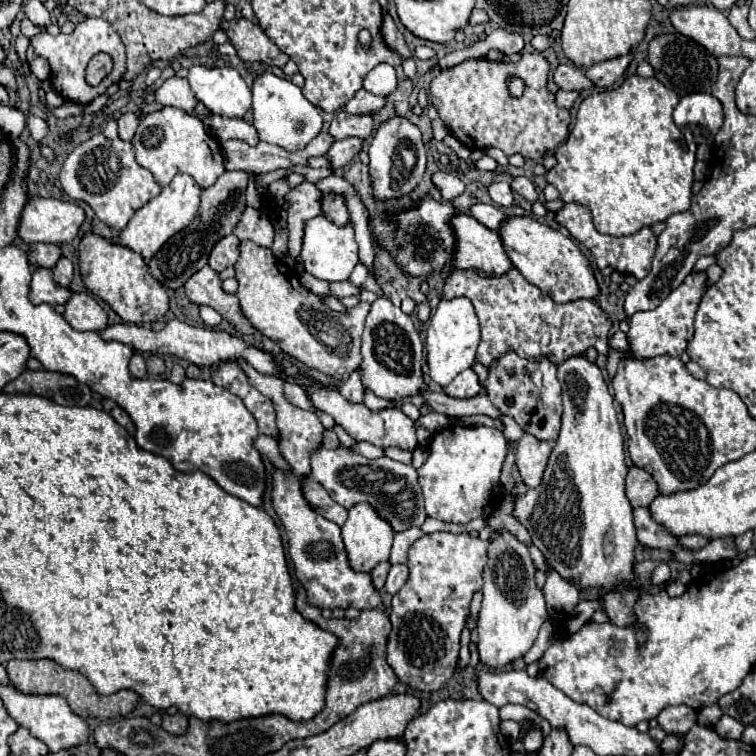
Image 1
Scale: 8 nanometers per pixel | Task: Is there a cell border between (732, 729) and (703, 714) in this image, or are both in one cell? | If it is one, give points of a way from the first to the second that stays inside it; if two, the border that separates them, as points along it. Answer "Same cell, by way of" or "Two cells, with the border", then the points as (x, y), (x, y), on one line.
Two cells, with the border (713, 727), (722, 718), (723, 714)

